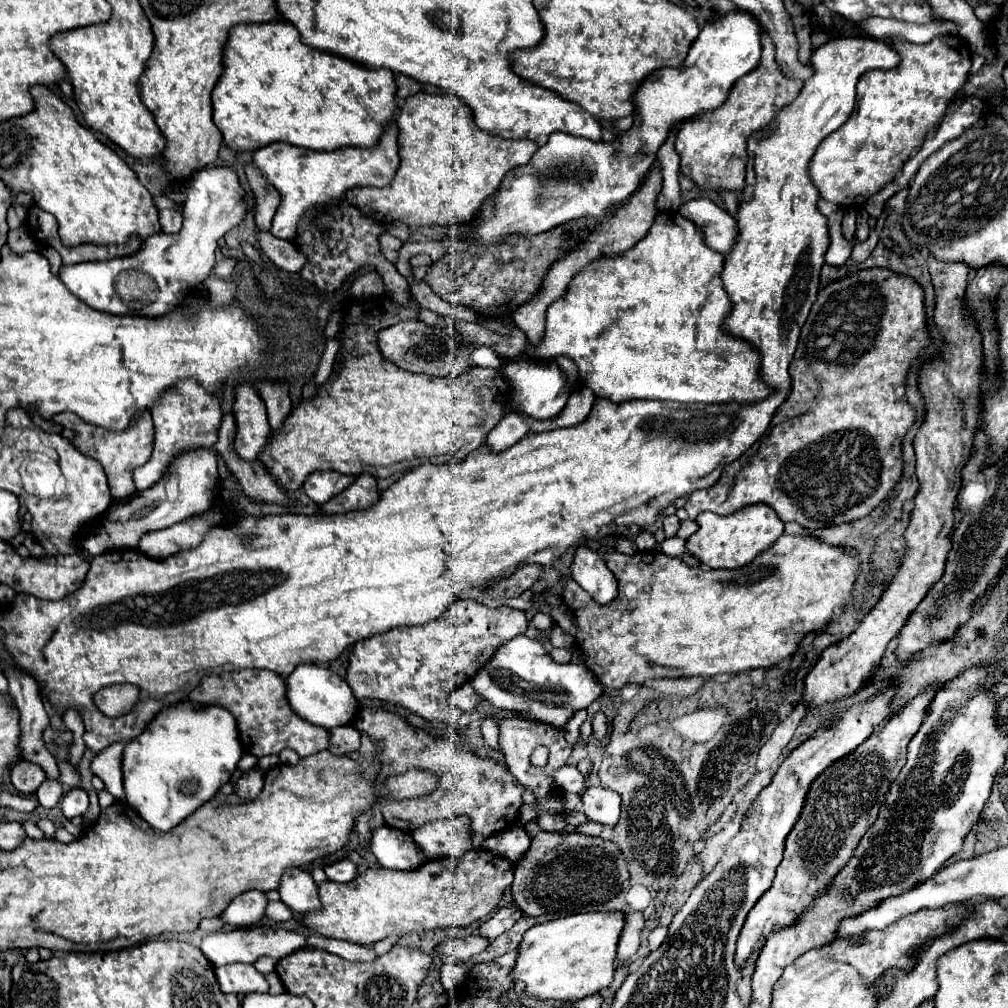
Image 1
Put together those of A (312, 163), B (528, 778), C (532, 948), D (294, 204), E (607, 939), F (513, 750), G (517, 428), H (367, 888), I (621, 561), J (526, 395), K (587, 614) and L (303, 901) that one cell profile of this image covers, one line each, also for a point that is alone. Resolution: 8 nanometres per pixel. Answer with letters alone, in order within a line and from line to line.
A D
B F
C E
G
H
I K
J
L

